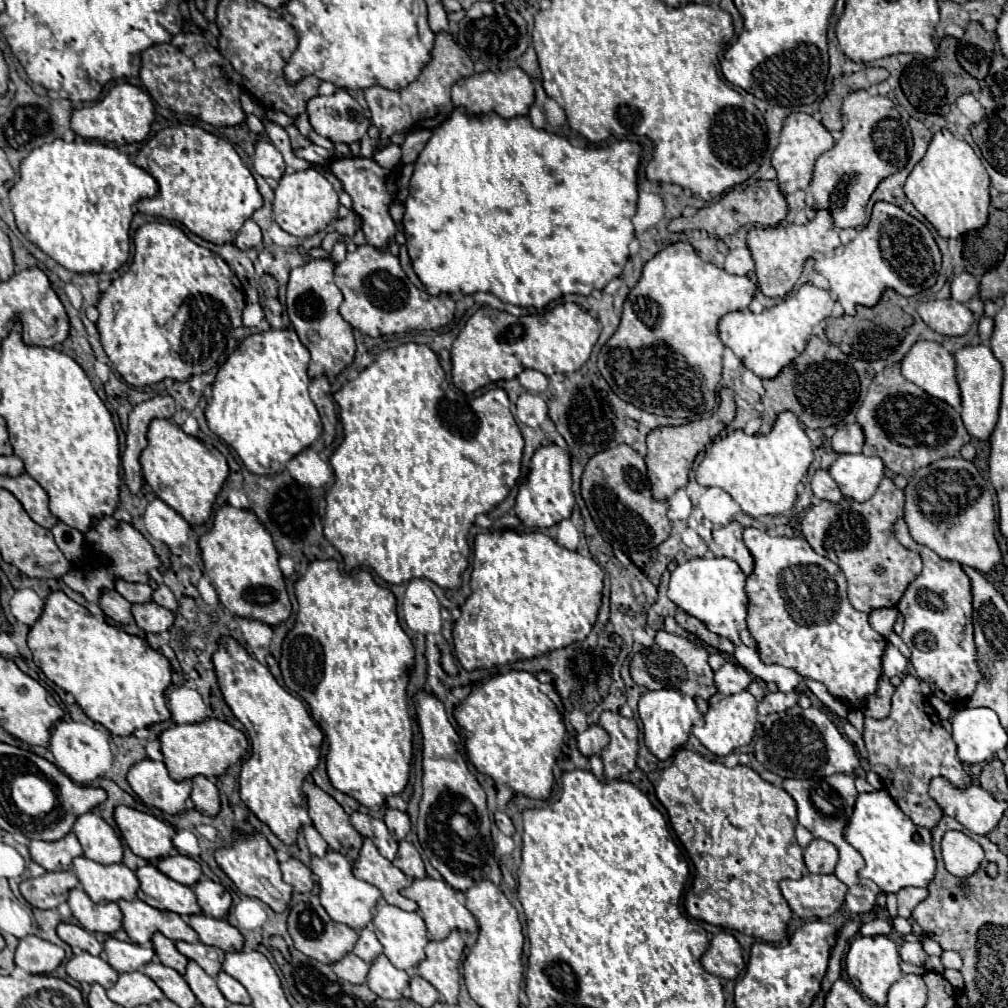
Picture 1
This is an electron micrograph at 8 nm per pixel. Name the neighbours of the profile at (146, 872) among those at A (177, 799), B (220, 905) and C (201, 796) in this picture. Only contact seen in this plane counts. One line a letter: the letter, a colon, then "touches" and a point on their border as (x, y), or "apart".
A: apart
B: touches (196, 899)
C: apart

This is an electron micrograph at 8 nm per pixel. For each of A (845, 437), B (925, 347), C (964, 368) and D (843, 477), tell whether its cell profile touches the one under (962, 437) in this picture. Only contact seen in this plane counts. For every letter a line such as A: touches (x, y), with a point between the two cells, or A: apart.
A: touches (863, 434)
B: touches (925, 390)
C: touches (964, 425)
D: touches (877, 456)

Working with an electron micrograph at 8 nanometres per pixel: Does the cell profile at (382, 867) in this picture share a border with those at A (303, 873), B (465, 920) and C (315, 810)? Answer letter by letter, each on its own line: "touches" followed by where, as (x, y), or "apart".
A: apart
B: touches (409, 898)
C: touches (359, 851)

